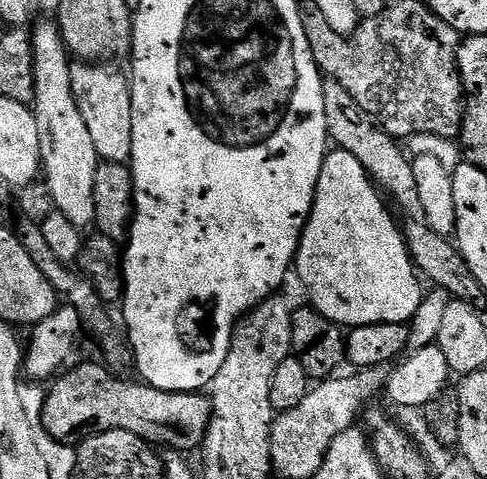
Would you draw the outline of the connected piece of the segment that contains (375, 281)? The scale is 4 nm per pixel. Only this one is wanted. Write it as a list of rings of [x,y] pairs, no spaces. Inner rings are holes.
[[[337,147],[327,152],[316,183],[314,206],[298,242],[296,273],[298,269],[302,285],[310,296],[309,304],[323,313],[328,321],[343,327],[375,325],[381,321],[404,325],[412,321],[424,300],[423,282],[410,259],[399,222],[394,222],[393,215],[386,210],[387,202],[384,197],[382,202],[381,196],[383,194],[370,180],[356,155],[348,155],[348,151]]]

